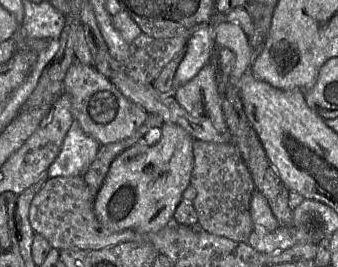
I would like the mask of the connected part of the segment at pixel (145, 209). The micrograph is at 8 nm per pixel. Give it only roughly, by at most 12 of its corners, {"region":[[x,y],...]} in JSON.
{"region":[[181,126],[150,129],[93,200],[112,231],[172,223],[194,166]]}

